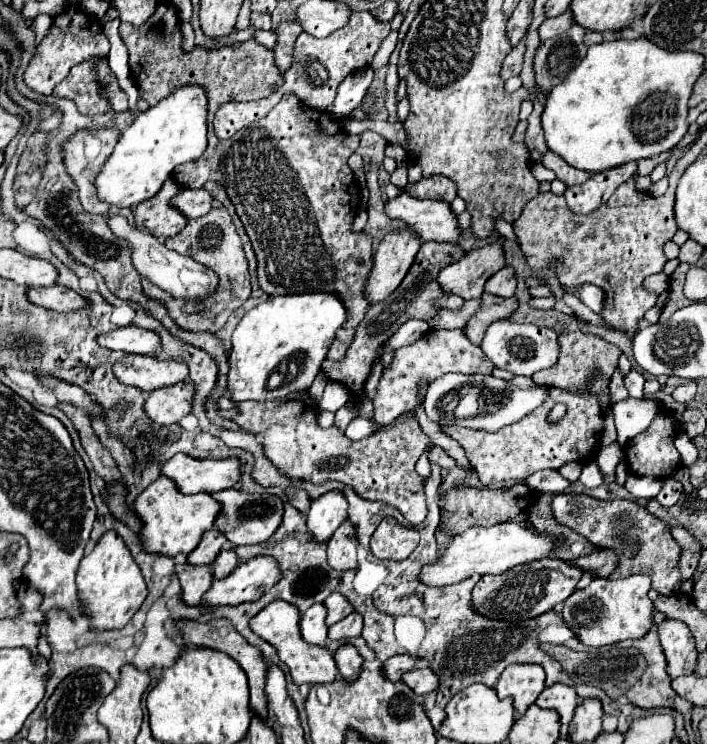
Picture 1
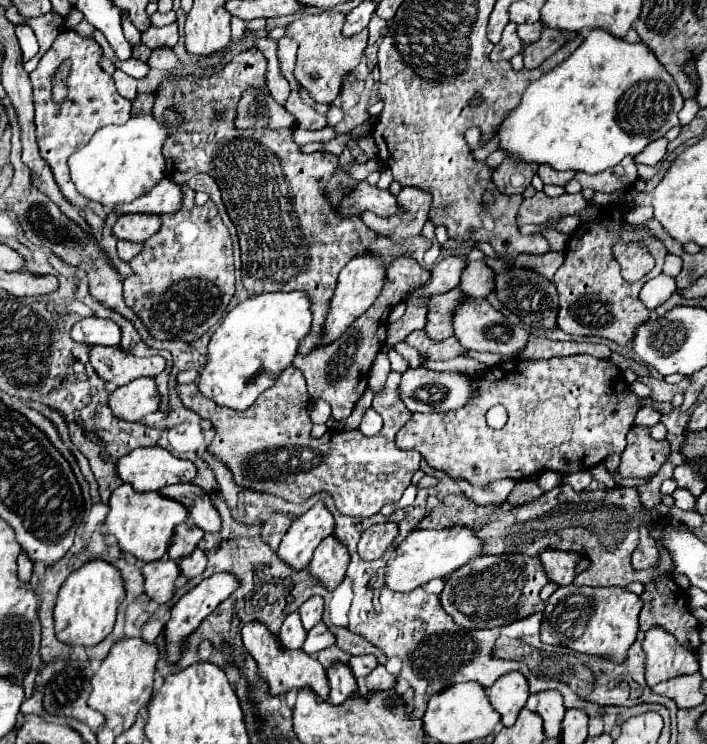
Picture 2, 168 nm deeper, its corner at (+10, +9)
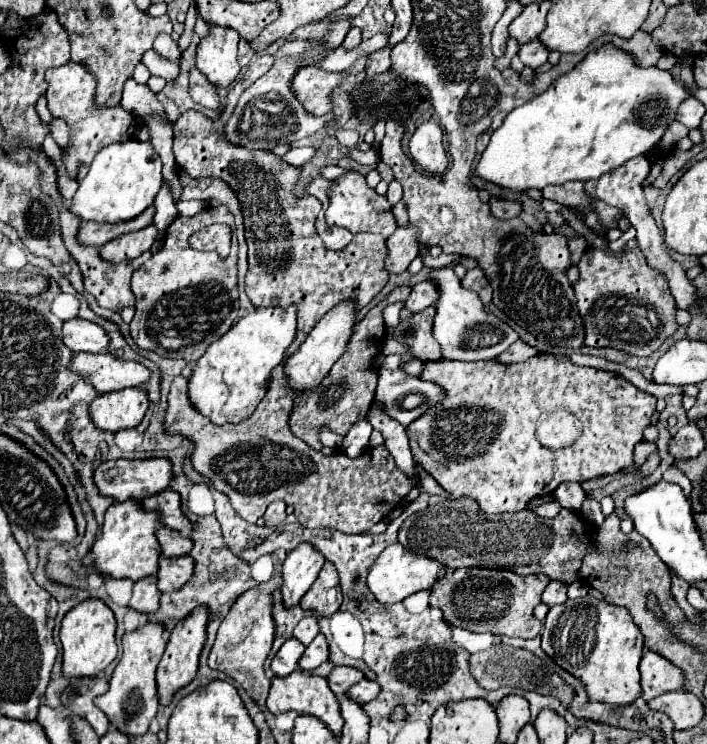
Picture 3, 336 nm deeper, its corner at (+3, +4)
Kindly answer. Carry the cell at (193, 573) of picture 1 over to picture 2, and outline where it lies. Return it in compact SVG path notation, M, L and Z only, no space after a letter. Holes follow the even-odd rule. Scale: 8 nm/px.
M163 556L153 564L145 564L141 570L145 576L145 594L149 594L151 600L165 604L175 596L175 580L181 576L177 562Z

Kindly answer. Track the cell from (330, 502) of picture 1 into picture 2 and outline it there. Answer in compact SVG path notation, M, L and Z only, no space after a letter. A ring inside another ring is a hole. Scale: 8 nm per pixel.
M321 500L309 512L297 516L289 526L287 534L283 536L277 554L285 560L291 568L301 570L309 564L315 548L319 542L333 532L333 514L325 508Z

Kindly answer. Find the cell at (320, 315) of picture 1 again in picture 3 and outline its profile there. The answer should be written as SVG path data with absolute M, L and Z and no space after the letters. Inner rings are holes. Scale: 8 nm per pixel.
M290 305L286 311L282 309L254 309L246 317L242 317L224 337L214 341L204 357L196 361L196 367L192 371L192 377L188 379L188 399L196 411L200 411L204 417L208 417L214 425L224 423L240 423L248 415L254 413L260 399L266 395L270 371L284 363L284 351L296 337L296 307Z

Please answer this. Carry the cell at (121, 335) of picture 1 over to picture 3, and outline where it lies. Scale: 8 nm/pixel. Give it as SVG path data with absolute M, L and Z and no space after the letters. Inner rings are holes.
M68 319L62 325L62 339L74 353L100 353L108 349L108 337L102 327L84 319Z

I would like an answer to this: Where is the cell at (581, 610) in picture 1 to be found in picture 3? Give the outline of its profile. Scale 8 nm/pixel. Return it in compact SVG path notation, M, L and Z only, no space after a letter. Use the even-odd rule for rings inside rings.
M590 595L568 599L548 611L542 631L542 649L556 665L582 681L588 701L630 705L640 697L640 659L644 649L642 633L632 623L628 609L608 605Z

